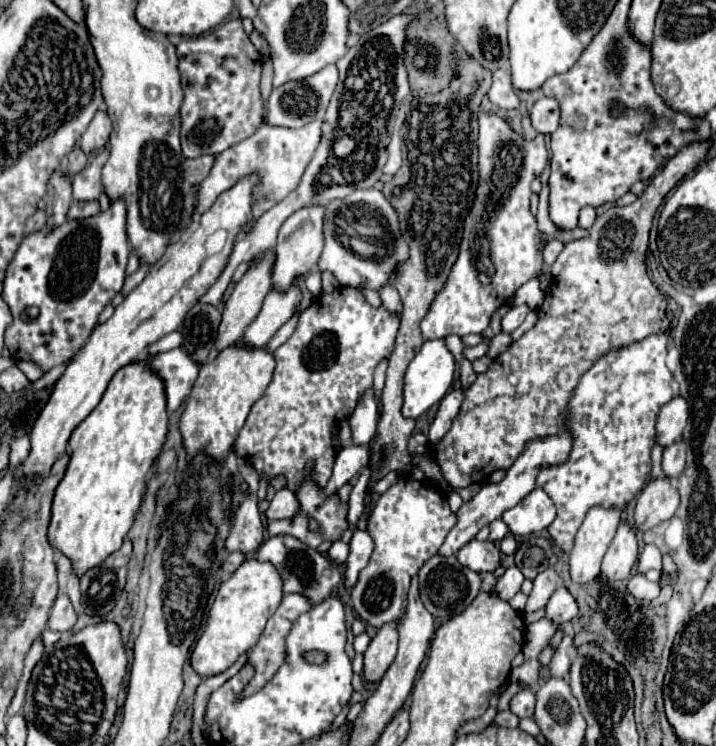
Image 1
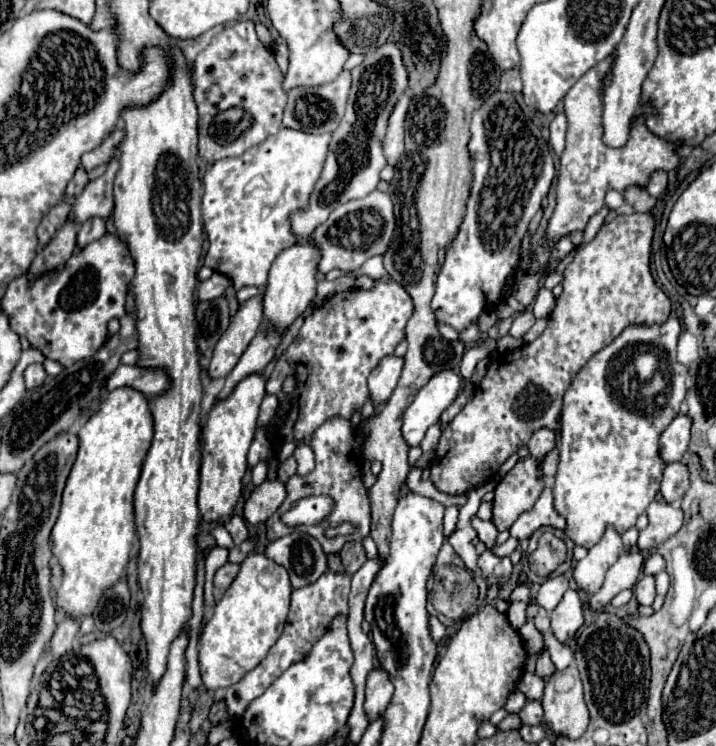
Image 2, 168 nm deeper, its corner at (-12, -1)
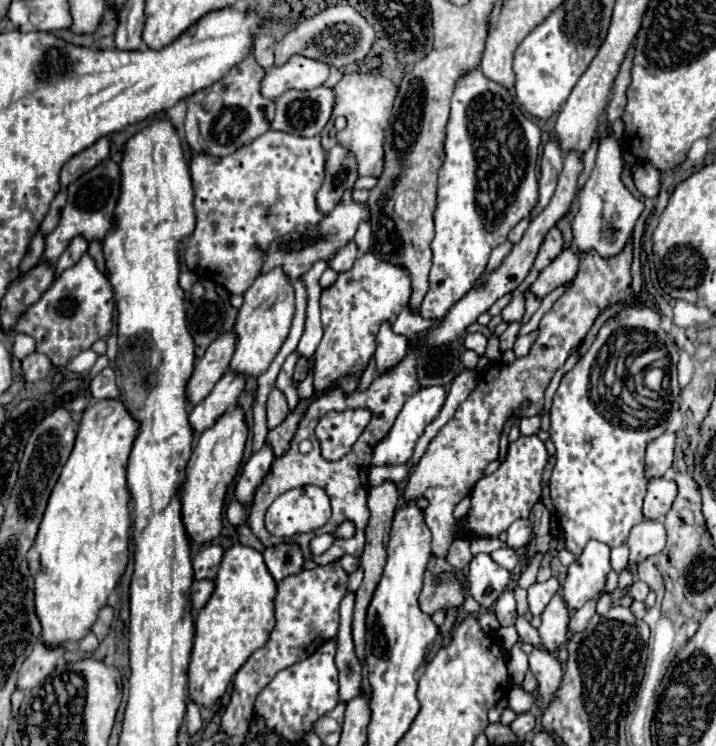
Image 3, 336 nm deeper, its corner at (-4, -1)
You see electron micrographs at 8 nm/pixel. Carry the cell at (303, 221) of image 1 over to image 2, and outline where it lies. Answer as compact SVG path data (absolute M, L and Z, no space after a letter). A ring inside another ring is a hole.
M298 242L292 248L284 250L270 266L268 282L262 292L262 312L264 324L274 326L278 332L284 332L312 302L316 294L316 266L320 260L320 250L312 242Z

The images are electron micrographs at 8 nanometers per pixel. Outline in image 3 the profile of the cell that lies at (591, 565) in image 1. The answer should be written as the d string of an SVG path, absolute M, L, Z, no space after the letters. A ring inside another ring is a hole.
M590 540L584 552L568 566L564 580L564 600L576 610L604 588L604 576L610 572L610 546Z

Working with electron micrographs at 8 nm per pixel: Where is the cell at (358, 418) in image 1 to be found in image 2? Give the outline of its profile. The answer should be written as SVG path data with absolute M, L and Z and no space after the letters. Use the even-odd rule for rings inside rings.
M384 356L384 360L380 360L380 364L372 370L368 378L368 388L376 406L384 404L392 390L396 388L402 366L404 366L402 356Z

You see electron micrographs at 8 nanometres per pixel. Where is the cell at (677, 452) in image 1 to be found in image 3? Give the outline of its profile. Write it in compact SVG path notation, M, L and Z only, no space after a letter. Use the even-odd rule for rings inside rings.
M664 476L652 478L648 482L648 494L644 498L644 516L652 520L662 518L670 510L676 494L678 494L678 486L674 480L668 480Z

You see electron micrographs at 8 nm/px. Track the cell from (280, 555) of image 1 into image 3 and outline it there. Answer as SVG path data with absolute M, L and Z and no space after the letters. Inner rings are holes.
M282 542L278 546L270 546L264 550L264 562L274 576L276 582L284 580L286 576L300 574L304 570L304 554L300 544L296 542Z

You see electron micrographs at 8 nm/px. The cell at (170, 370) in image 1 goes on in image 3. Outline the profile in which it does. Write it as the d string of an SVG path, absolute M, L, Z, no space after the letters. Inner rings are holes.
M108 366L104 368L100 374L94 376L92 380L92 386L90 386L90 392L94 398L120 398L120 390L116 386L116 374L114 374L114 368Z

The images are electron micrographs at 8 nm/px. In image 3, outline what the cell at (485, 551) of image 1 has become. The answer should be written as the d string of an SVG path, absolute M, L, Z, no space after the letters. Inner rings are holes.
M478 554L470 562L468 572L470 594L482 608L490 608L510 582L510 572L498 566L488 554Z

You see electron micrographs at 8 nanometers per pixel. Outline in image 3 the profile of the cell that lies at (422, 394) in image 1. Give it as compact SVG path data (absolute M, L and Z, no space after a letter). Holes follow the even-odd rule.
M428 386L428 388L422 388L422 390L418 390L416 394L412 394L412 396L404 402L404 406L402 406L402 410L400 410L400 414L398 414L394 426L392 426L390 432L388 432L388 438L382 440L382 442L374 448L372 466L402 464L402 462L406 462L406 460L412 456L414 444L416 444L416 440L422 436L424 428L438 416L438 412L440 412L444 400L446 400L446 390L444 390L442 386Z

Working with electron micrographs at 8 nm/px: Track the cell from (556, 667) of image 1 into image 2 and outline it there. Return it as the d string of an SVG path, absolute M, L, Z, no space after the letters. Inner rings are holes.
M542 632L542 636L546 638L546 646L548 646L548 652L550 652L550 658L552 658L556 670L568 668L570 662L574 660L572 650L570 650L566 644L558 642L558 640L552 636L552 632Z

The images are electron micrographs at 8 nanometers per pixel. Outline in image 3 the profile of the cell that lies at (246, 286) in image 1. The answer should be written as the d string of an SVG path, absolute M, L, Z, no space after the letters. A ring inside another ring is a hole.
M236 332L220 334L208 348L206 354L196 362L192 380L188 382L188 402L198 404L212 392L214 384L228 370L232 352L236 350Z

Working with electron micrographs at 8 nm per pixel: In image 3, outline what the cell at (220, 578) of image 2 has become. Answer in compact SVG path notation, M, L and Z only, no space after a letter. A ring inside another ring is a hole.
M196 580L192 584L192 606L202 608L214 592L214 580Z

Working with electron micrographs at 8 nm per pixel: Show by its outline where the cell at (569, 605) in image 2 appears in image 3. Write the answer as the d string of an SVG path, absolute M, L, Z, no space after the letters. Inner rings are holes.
M556 594L550 604L542 612L542 624L538 628L542 644L550 650L556 652L564 642L568 634L568 620L570 620L570 610L564 604L564 598Z

